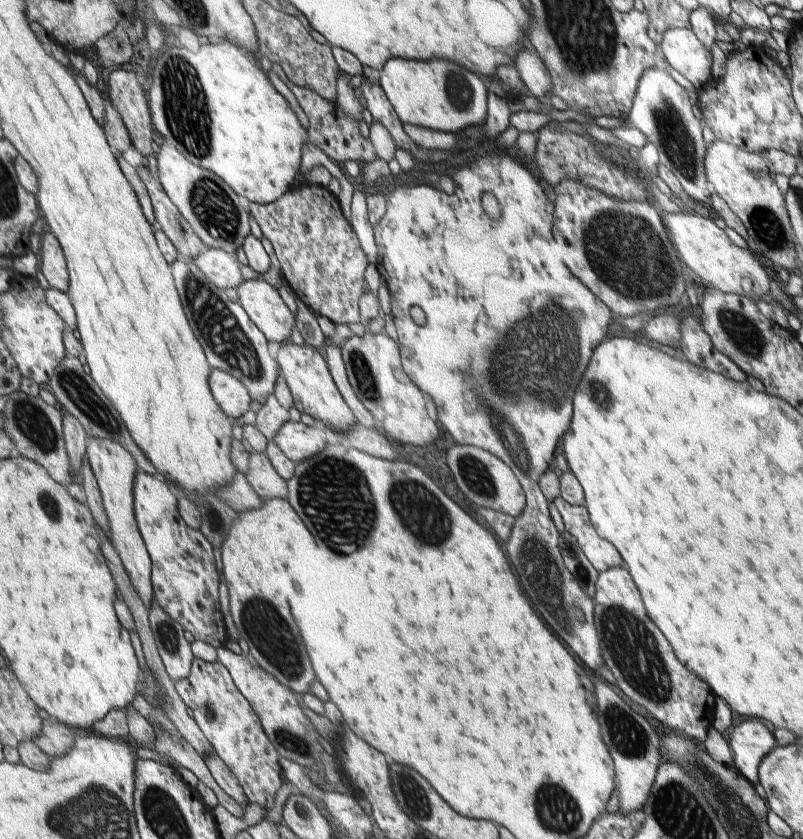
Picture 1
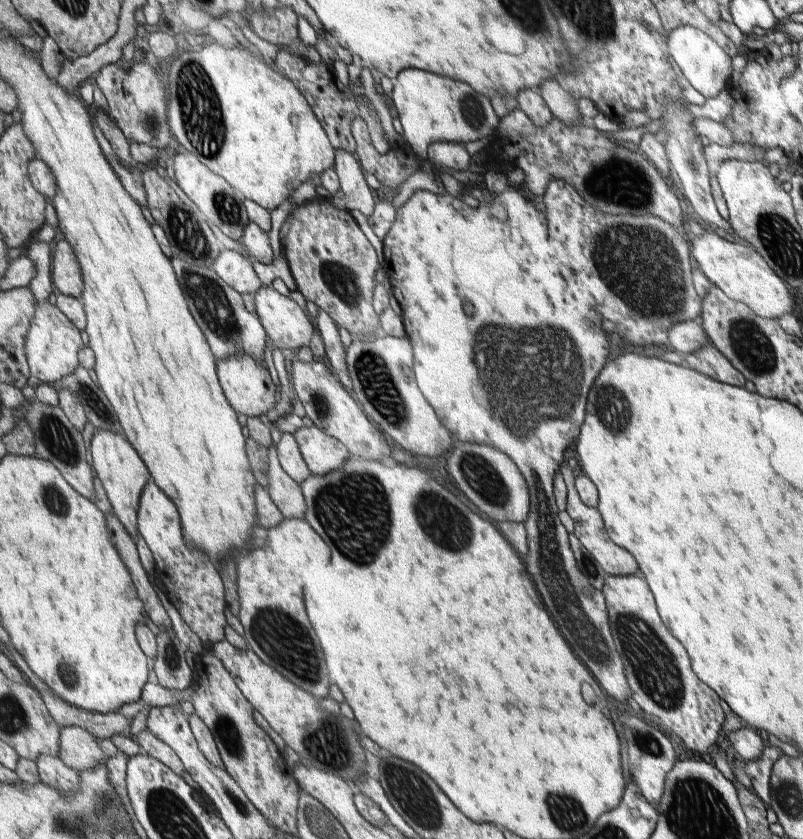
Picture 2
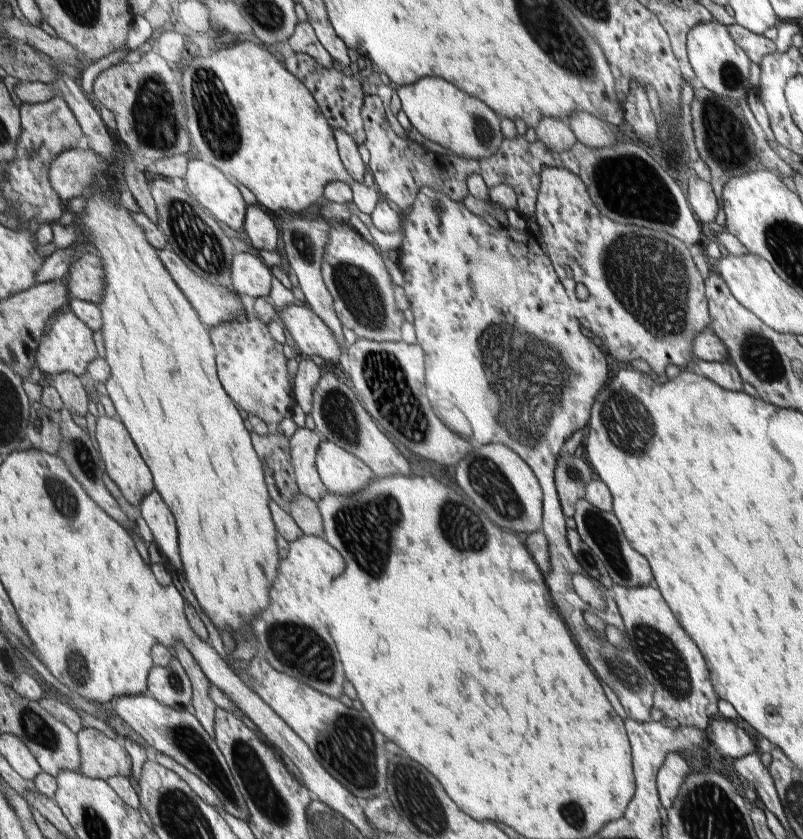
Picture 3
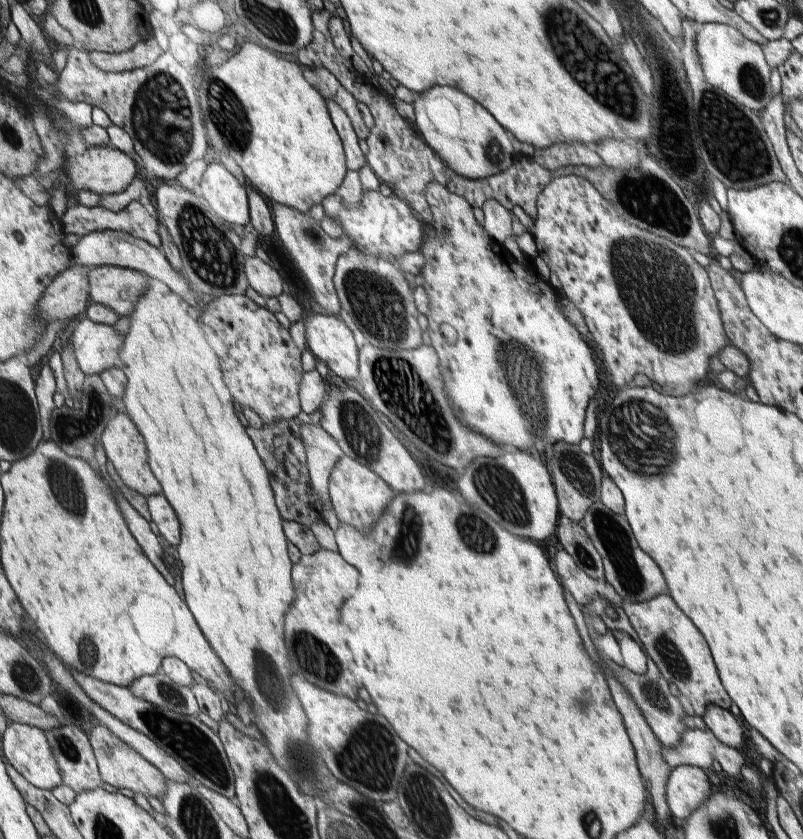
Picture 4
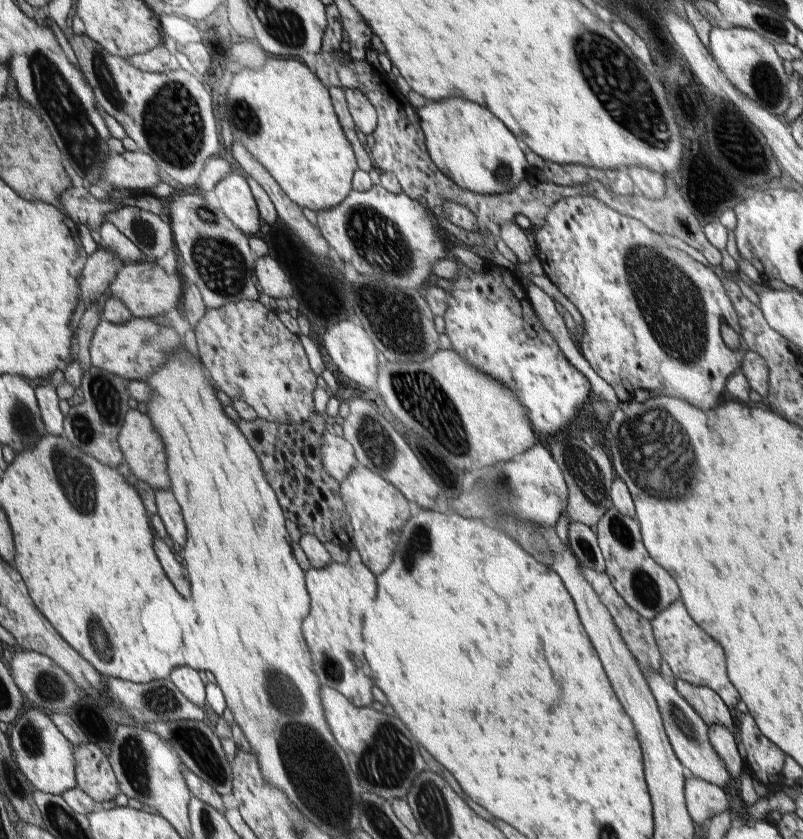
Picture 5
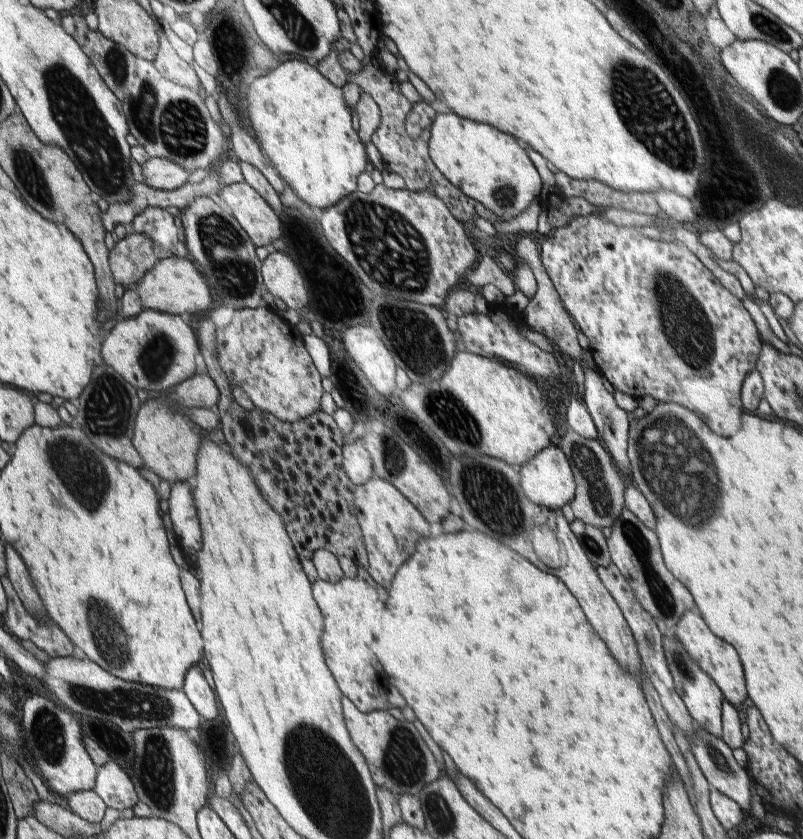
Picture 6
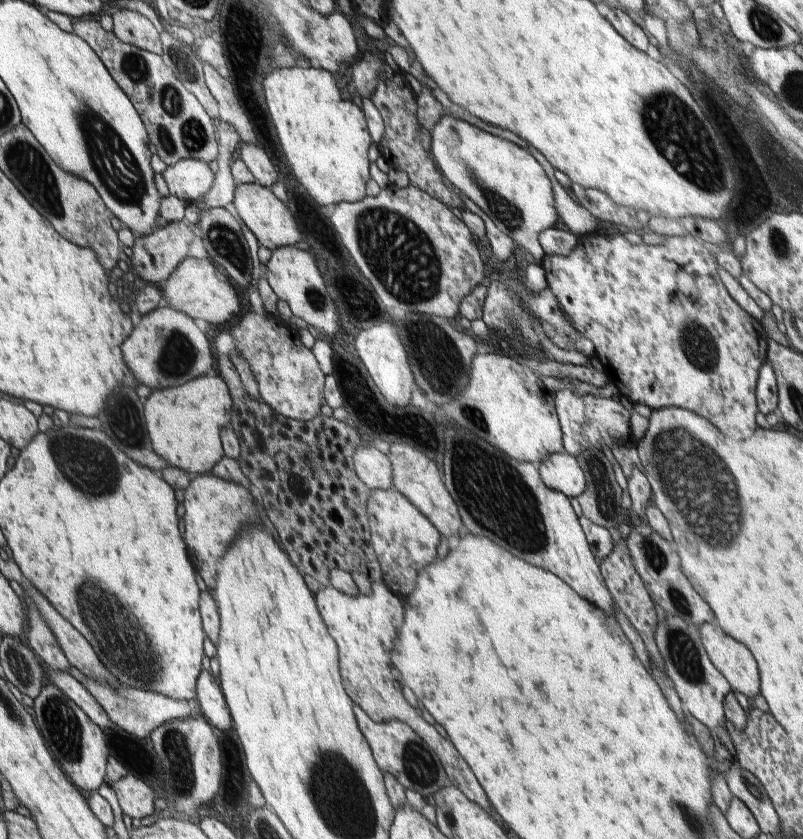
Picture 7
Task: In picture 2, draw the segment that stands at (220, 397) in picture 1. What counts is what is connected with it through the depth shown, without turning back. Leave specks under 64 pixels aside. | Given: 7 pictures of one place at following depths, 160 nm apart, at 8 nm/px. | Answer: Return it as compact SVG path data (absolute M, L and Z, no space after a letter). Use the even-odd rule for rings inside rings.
M242 355L238 358L228 357L220 360L220 384L224 384L224 392L228 392L228 400L236 412L247 417L262 416L274 408L276 400L276 384L264 364L256 360L253 356Z

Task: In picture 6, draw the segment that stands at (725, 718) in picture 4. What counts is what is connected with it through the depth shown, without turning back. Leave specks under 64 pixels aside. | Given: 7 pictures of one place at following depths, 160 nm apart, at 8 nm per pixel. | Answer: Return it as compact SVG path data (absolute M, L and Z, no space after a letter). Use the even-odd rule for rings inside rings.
M668 630L667 634L663 636L663 649L665 650L665 657L669 671L675 682L676 690L680 698L684 701L689 715L699 724L700 729L704 729L710 734L722 737L723 736L723 702L724 695L720 687L708 676L703 668L689 656L685 646L680 639L674 635L674 630Z

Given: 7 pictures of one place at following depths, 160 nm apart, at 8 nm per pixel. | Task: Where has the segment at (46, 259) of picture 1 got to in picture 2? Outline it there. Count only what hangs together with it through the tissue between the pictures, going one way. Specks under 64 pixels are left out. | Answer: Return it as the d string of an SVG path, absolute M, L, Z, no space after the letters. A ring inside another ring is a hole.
M58 236L53 241L51 277L55 292L80 298L83 295L83 269L75 249L66 238Z

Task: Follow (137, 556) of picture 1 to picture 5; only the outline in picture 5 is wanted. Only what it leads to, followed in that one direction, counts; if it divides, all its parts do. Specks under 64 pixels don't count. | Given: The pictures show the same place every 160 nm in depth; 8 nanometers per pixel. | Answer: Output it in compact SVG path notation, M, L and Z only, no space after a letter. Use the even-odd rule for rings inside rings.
M130 410L126 414L126 418L124 418L120 429L118 442L125 456L126 464L140 480L151 484L156 490L170 488L170 478L168 478L168 472L166 472L164 442L160 438L158 430L154 430L152 420L144 412Z

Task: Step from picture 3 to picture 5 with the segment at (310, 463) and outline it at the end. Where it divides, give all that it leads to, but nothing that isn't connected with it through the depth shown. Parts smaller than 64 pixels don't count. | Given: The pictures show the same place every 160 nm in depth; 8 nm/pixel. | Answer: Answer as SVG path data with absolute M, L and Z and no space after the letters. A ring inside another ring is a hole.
M326 431L326 436L321 437L322 442L322 462L324 462L324 468L330 472L330 476L337 481L343 481L350 471L358 465L357 458L354 452L354 447L348 442L341 434L338 436Z

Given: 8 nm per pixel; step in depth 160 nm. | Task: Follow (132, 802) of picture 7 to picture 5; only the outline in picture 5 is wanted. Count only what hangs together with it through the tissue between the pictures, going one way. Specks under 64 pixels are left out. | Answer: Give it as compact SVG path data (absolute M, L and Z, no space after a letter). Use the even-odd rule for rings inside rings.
M86 742L75 747L75 760L78 762L75 768L78 788L89 794L99 805L106 805L122 793L115 769L98 745Z

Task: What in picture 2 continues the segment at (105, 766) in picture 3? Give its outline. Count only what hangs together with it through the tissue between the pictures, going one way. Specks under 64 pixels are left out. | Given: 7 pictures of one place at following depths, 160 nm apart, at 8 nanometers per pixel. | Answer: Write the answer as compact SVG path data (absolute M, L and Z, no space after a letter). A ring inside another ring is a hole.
M82 727L62 728L60 760L77 771L91 771L98 765L106 764L106 754L98 745L97 737Z

